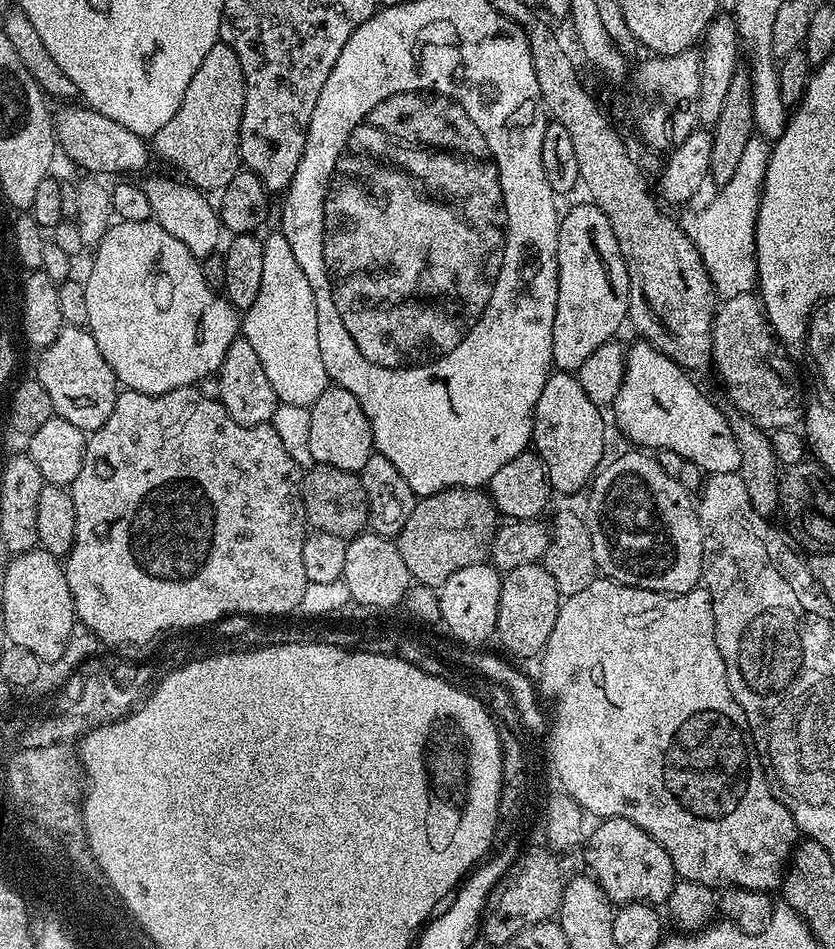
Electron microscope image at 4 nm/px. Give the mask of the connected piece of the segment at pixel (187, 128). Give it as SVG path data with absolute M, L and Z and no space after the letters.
M223 42L206 53L202 66L190 78L186 94L182 94L182 106L178 114L162 126L150 138L150 148L172 168L181 172L188 184L205 193L214 194L223 190L231 179L241 171L240 127L244 109L244 75L238 54Z

